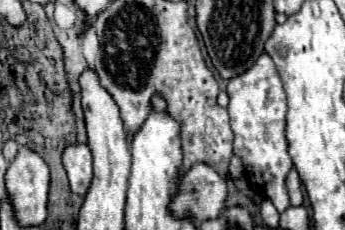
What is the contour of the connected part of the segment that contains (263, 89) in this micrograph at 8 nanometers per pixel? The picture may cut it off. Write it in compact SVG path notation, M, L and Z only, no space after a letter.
M263 53L251 69L235 79L229 79L227 85L229 93L229 117L231 129L235 133L233 153L241 157L245 165L245 173L253 185L261 189L261 193L273 201L277 211L285 211L289 207L289 195L285 187L285 177L293 169L291 157L287 153L287 139L285 139L285 113L287 101L281 77L267 53Z

